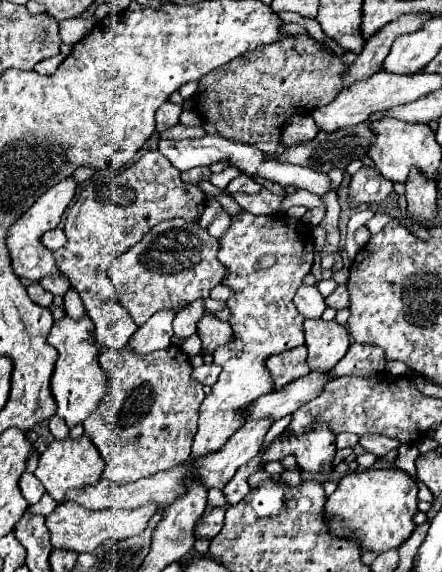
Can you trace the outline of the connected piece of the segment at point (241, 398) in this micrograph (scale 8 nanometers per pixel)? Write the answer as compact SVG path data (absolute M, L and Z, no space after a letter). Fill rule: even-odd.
M243 212L241 216L233 218L229 232L219 242L221 242L219 260L231 270L231 274L227 276L227 282L223 282L223 284L227 284L235 290L235 294L227 300L227 306L231 310L229 324L235 332L235 340L229 342L227 346L221 346L221 350L215 350L215 354L213 354L215 364L219 364L223 368L223 372L219 374L219 380L213 384L211 396L205 396L205 400L201 404L199 430L195 434L189 460L195 460L199 456L205 456L205 454L211 454L211 452L219 450L219 446L223 446L223 442L231 434L235 434L237 428L243 426L239 422L239 418L235 418L235 410L243 410L243 406L247 406L247 402L251 402L251 400L255 400L255 398L259 398L259 396L263 396L271 390L271 374L265 368L265 358L271 356L271 354L291 350L291 348L305 342L305 338L303 338L303 316L295 310L293 296L295 296L297 288L301 286L303 276L313 266L313 242L311 242L309 228L305 228L301 222L291 220L287 216L271 218L271 216L253 216L249 212ZM263 254L273 254L277 260L271 268L261 268L259 270L257 262Z

